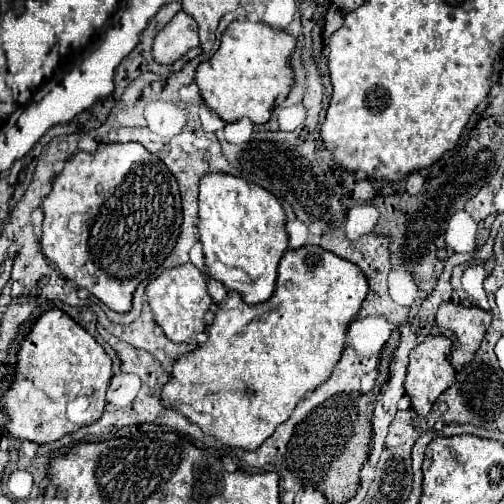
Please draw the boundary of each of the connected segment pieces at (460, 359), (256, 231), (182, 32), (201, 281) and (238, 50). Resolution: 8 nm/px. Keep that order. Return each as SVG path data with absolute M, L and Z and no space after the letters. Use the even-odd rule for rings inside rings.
M445 302L439 306L437 328L439 334L453 342L451 364L455 370L473 360L489 324L491 314L477 306L463 306L455 302Z
M213 172L203 176L199 184L199 234L211 278L223 282L229 290L241 292L247 304L259 304L271 298L277 282L277 266L289 246L289 236L285 230L285 210L269 190L231 174Z
M177 12L173 20L155 36L153 58L159 64L173 64L195 46L199 46L195 20L185 12Z
M183 264L171 270L165 270L159 278L155 278L147 286L147 302L153 310L155 322L163 328L165 336L171 342L191 342L197 338L199 332L205 332L207 328L207 316L213 306L213 300L207 292L207 280L201 270L197 270L193 264Z
M249 20L231 22L221 38L219 50L197 68L195 82L201 88L203 102L225 122L241 118L249 118L253 124L269 122L273 108L287 98L295 84L291 70L295 44L295 36L285 30L275 30L269 24Z

